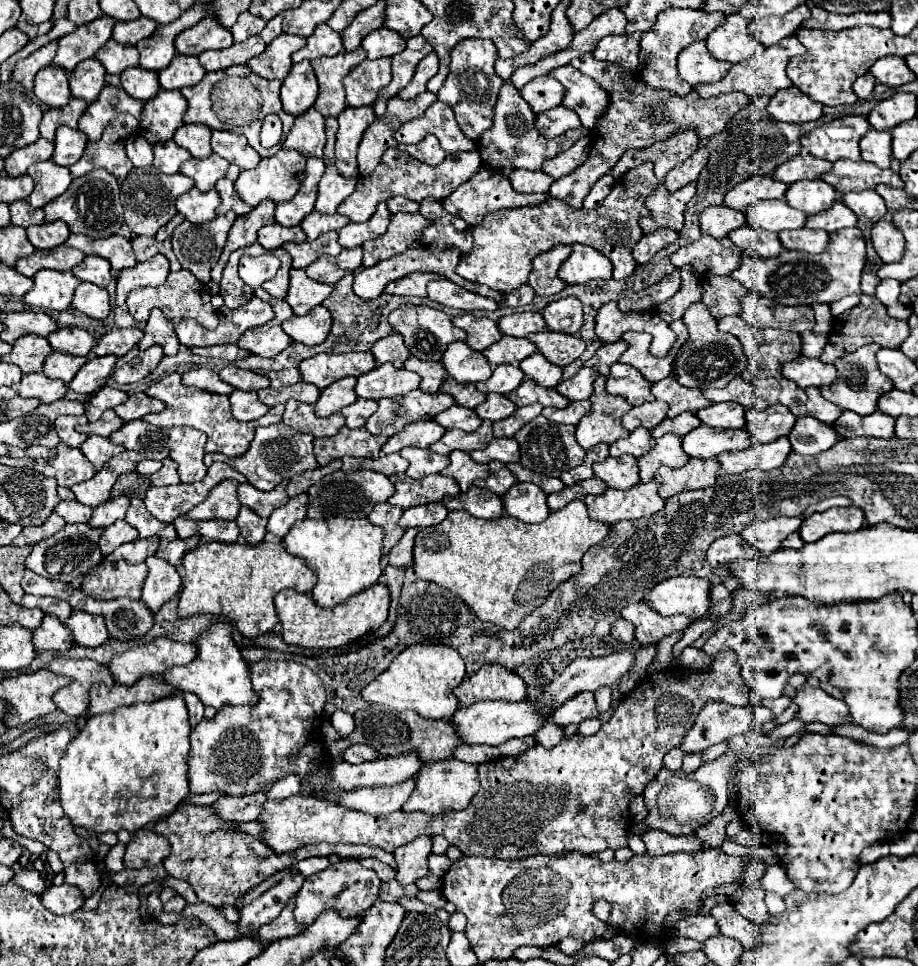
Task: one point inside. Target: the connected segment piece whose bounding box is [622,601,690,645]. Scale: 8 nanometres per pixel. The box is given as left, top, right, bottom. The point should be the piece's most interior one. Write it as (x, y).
(650, 626)

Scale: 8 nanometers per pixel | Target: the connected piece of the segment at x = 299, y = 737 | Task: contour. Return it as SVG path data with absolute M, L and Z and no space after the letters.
M260 661L250 665L252 685L260 701L256 707L222 707L214 719L202 719L190 735L190 793L210 793L224 791L226 795L250 795L264 789L268 783L274 783L288 773L298 773L304 779L314 783L314 793L324 793L324 781L328 777L328 767L322 763L324 745L320 743L320 723L322 711L326 705L324 687L316 673L306 665L296 661Z

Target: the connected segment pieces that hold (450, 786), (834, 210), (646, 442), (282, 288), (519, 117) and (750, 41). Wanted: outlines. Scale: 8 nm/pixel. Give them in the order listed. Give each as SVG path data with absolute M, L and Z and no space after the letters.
M458 759L434 761L432 765L424 765L416 777L416 789L410 799L404 803L404 811L424 811L424 813L444 813L458 811L468 807L470 799L480 789L478 781L478 765L464 763Z
M838 193L838 201L822 211L822 213L816 213L816 215L810 215L808 221L806 221L806 227L808 229L824 229L828 233L836 233L840 229L846 229L846 227L854 227L856 225L856 215L840 201L840 193Z
M640 427L636 431L632 431L630 437L612 443L610 445L610 455L612 457L622 457L622 455L628 453L628 455L634 455L638 459L640 455L648 453L652 447L654 447L654 439L652 439L650 431L644 429L644 427Z
M274 249L272 251L276 257L280 257L280 269L276 273L274 279L266 281L264 283L264 289L272 295L272 297L278 297L278 299L286 299L286 293L288 293L288 281L290 281L290 267L292 267L292 259L288 255L286 249Z
M504 83L500 89L496 107L494 107L494 125L490 131L486 131L480 141L478 141L478 151L482 155L482 161L494 167L518 167L518 169L528 169L528 171L540 171L544 165L544 159L552 159L558 153L566 151L570 145L574 145L582 135L588 135L588 130L578 127L576 131L570 131L568 135L556 137L556 139L546 139L540 135L534 127L534 113L530 105L520 97L520 91L512 87L512 83Z
M738 13L728 15L726 23L716 27L708 37L708 51L716 61L738 63L754 53L762 53L764 45L754 39L748 21Z

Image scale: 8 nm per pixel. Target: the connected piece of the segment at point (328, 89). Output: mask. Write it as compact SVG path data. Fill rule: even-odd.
M358 47L356 51L340 51L334 57L318 57L312 61L312 69L318 77L320 93L314 103L314 109L324 117L338 117L346 105L346 93L342 79L350 73L352 67L360 65L366 59L366 51Z

